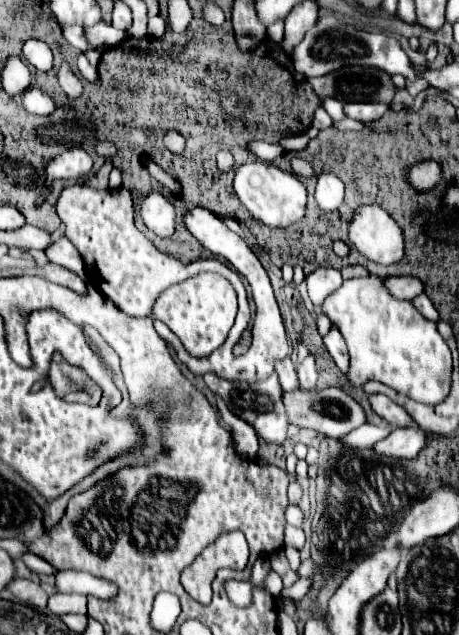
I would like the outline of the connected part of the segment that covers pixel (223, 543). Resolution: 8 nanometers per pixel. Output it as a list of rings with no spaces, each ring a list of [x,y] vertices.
[[[224,532],[210,546],[206,546],[196,560],[182,570],[180,582],[184,590],[200,604],[212,600],[212,580],[220,568],[244,570],[248,562],[248,542],[242,532]]]

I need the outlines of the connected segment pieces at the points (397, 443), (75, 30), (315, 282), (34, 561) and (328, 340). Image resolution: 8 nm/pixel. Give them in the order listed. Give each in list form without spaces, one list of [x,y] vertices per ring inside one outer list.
[[[396,428],[392,434],[378,442],[374,450],[384,456],[394,456],[394,458],[416,458],[422,448],[428,446],[428,432],[420,428]]]
[[[62,26],[62,32],[64,32],[64,38],[68,40],[68,44],[72,44],[74,48],[78,48],[80,52],[98,50],[98,48],[94,48],[94,46],[88,44],[88,40],[84,36],[84,30],[80,26]]]
[[[318,268],[310,276],[306,276],[306,284],[308,284],[310,300],[314,302],[314,306],[320,306],[330,292],[340,288],[342,276],[334,268]]]
[[[24,554],[22,560],[24,560],[24,564],[30,566],[30,570],[36,572],[36,574],[46,574],[46,576],[54,576],[54,574],[56,574],[56,570],[54,570],[46,560],[42,560],[42,558],[36,556],[36,554]]]
[[[332,328],[332,330],[328,332],[328,336],[324,338],[324,344],[326,344],[330,356],[334,358],[336,366],[346,374],[346,372],[348,372],[348,366],[350,366],[350,358],[348,358],[346,342],[344,342],[344,338],[340,336],[340,332],[338,332],[336,328]]]

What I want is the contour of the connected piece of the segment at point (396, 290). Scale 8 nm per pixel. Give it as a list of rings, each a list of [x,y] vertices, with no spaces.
[[[398,276],[398,278],[388,278],[384,282],[386,290],[400,300],[412,300],[414,296],[424,292],[424,286],[418,278],[410,278],[410,276]]]

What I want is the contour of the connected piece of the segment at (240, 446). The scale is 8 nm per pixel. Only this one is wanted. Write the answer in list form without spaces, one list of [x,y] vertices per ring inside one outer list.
[[[215,395],[215,397],[222,420],[231,428],[237,452],[243,455],[242,457],[256,458],[256,452],[258,452],[258,436],[256,436],[256,430],[248,422],[236,418],[236,415],[228,410],[228,406],[226,406],[226,403],[220,396]]]

